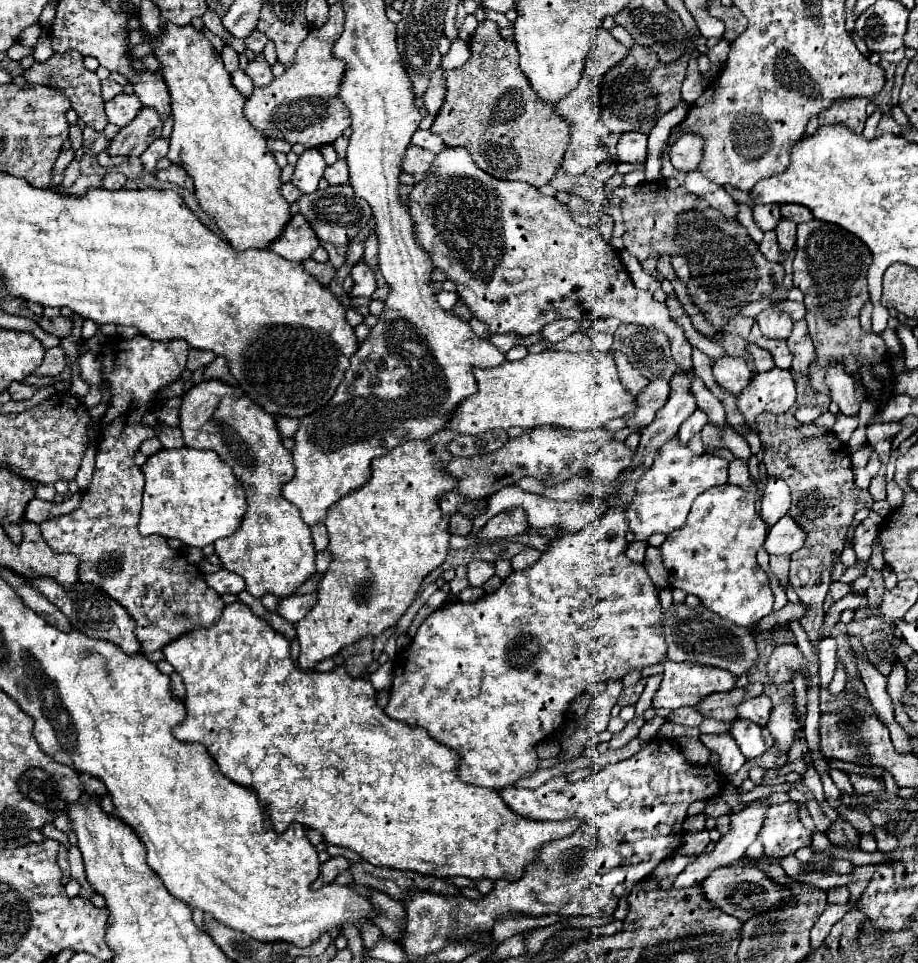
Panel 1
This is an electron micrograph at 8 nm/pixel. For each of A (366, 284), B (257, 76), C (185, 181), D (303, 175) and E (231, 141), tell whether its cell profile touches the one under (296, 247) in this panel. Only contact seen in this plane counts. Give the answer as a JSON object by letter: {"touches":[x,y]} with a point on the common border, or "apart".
{"A":"apart","B":"apart","C":"apart","D":"apart","E":{"touches":[282,232]}}

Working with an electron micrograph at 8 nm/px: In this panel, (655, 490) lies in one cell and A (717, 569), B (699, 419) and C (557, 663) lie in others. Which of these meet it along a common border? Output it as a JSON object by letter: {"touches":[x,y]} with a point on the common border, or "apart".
{"A":{"touches":[692,504]},"B":{"touches":[681,441]},"C":{"touches":[624,513]}}

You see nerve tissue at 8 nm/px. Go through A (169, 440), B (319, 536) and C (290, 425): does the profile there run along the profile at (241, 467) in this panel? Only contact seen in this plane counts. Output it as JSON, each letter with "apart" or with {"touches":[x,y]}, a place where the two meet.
{"A":{"touches":[182,435]},"B":{"touches":[312,539]},"C":{"touches":[277,427]}}

